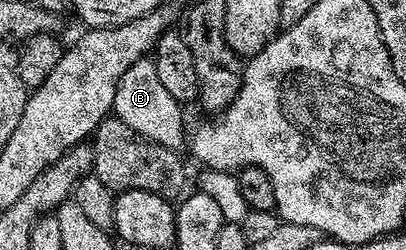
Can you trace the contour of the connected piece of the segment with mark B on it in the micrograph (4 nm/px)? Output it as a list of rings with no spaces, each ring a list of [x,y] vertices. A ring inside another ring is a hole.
[[[145,57],[134,61],[116,86],[114,93],[114,105],[112,106],[115,118],[121,119],[130,129],[142,133],[150,141],[154,141],[163,147],[169,147],[172,151],[180,151],[183,143],[186,143],[186,127],[184,131],[185,108],[162,86],[158,78],[155,58]]]

